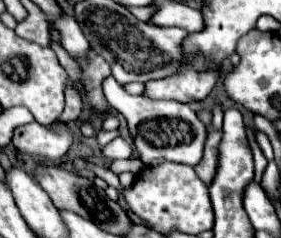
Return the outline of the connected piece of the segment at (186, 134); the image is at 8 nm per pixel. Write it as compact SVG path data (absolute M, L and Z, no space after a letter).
M107 77L103 81L103 93L113 109L125 115L129 123L129 131L135 139L135 147L139 153L139 159L153 167L165 161L177 161L185 165L197 165L203 155L205 139L207 139L207 127L201 123L201 119L195 115L195 111L185 103L175 101L155 101L145 95L129 95L123 85L119 85L113 77Z

